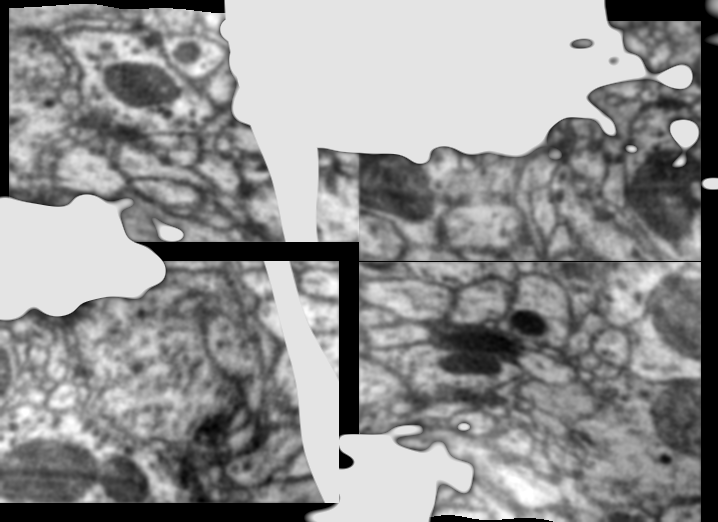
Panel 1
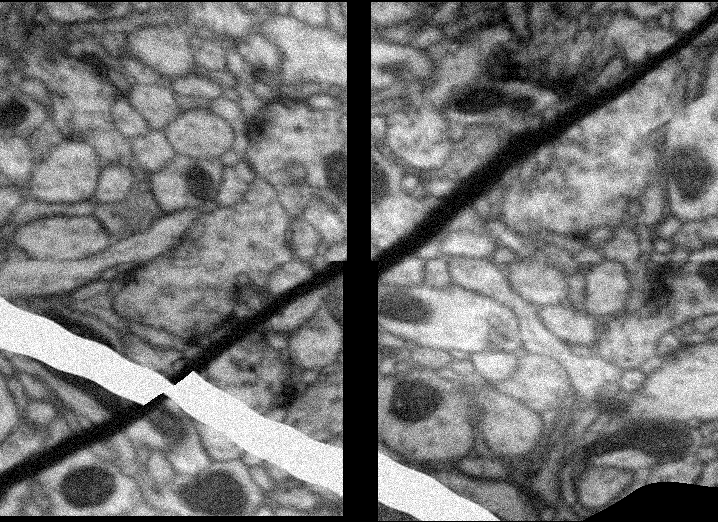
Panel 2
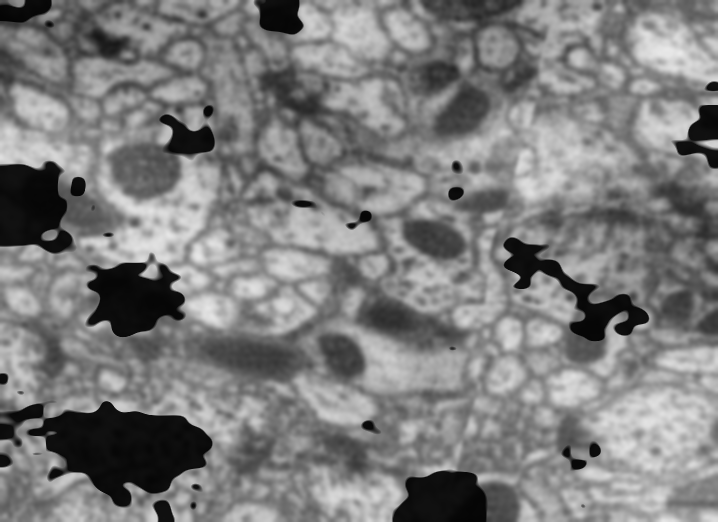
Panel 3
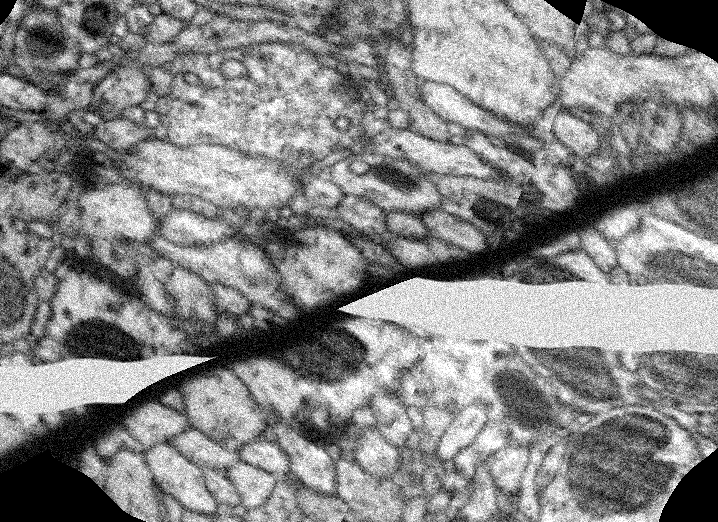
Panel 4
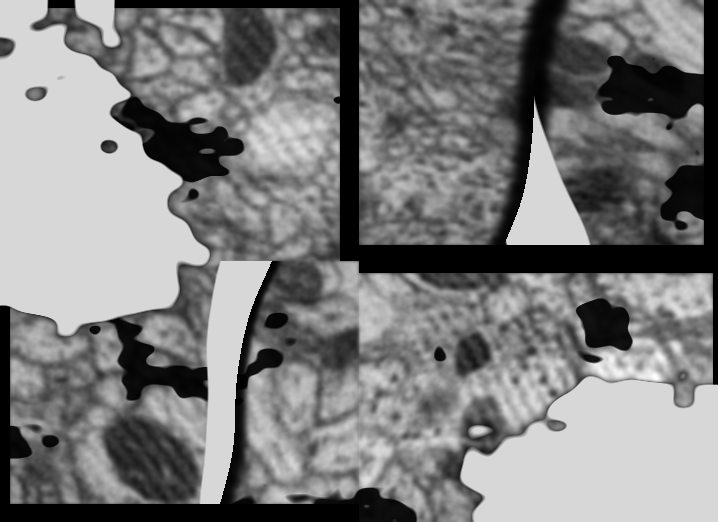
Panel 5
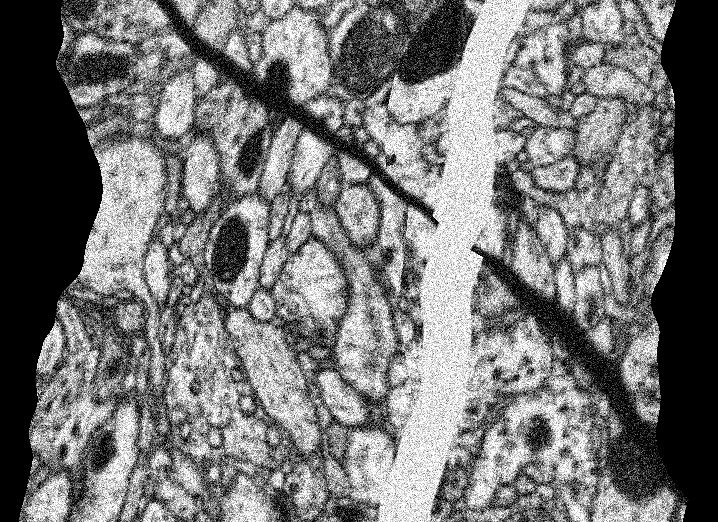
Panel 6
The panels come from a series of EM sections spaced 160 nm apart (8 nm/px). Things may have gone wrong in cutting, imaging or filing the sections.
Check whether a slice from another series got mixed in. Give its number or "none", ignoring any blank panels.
2

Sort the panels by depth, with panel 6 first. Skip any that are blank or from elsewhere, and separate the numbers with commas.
6, 4, 1, 3, 5

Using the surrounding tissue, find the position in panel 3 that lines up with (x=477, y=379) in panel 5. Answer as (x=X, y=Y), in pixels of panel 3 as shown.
(x=490, y=119)

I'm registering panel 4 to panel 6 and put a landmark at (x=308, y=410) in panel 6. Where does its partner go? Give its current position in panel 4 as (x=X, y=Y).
(x=213, y=184)

